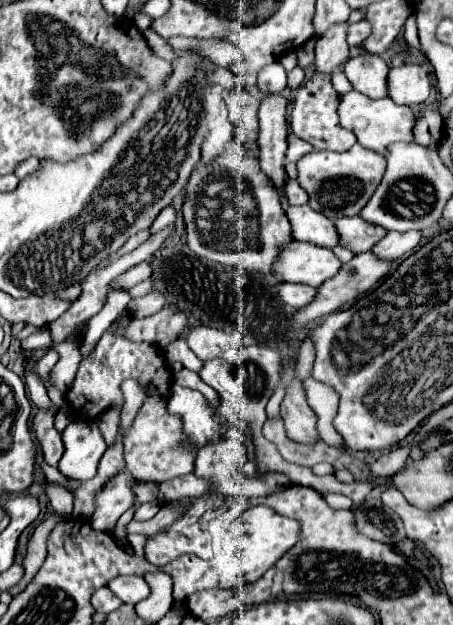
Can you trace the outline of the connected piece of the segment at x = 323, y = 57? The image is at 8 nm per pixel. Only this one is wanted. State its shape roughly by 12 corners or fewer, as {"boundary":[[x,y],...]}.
{"boundary":[[349,21],[331,25],[315,45],[315,71],[349,59]]}

